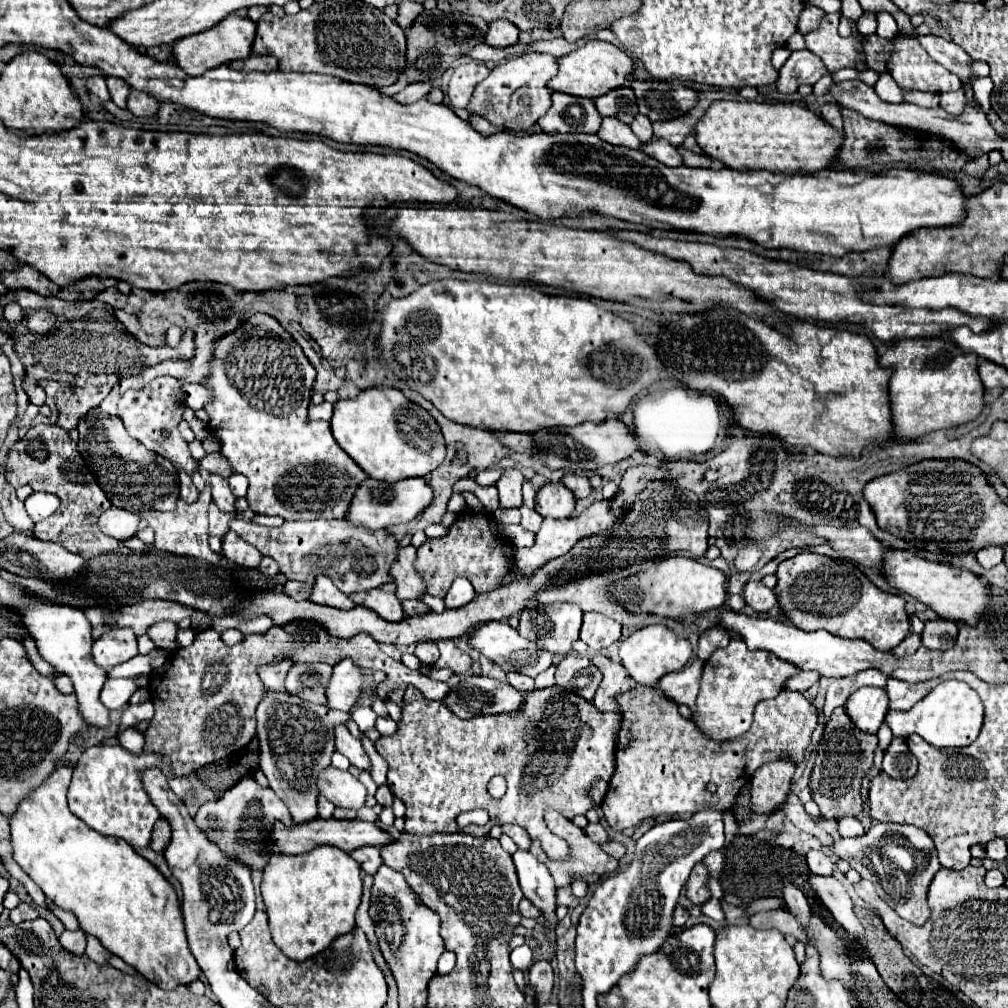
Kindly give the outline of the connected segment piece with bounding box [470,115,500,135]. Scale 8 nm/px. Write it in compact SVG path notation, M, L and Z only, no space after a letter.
M470 115L470 125L472 125L478 133L482 133L482 135L492 135L492 133L500 131L498 127L490 125L486 119L482 119L482 117L478 117L478 115Z

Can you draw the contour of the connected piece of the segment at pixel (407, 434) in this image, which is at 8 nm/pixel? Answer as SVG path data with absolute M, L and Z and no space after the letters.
M370 387L360 391L356 399L340 399L334 405L330 425L338 445L368 477L378 481L396 483L400 479L424 477L432 473L446 455L440 427L432 415L392 387Z

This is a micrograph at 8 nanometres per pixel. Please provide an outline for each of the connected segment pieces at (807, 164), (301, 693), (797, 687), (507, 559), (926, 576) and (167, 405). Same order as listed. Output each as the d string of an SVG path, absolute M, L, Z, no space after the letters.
M714 101L702 115L702 121L694 125L694 135L708 157L730 169L766 169L786 175L824 169L842 145L842 133L798 103Z
M298 663L288 671L286 689L304 701L326 705L326 685L330 677L332 667L326 663Z
M808 671L808 673L798 673L798 675L794 675L794 677L790 677L790 681L786 681L786 689L788 691L808 691L816 681L820 679L820 675L818 673L814 673L814 671Z
M464 509L458 519L450 525L448 533L440 539L428 539L426 545L418 547L418 559L414 563L416 571L424 575L426 593L434 597L444 597L454 579L466 577L476 593L492 591L510 573L514 545L502 537L498 523L488 513L476 513Z
M900 549L886 553L882 573L892 587L896 587L902 593L908 593L914 599L918 599L920 603L928 605L942 619L950 619L956 623L960 621L966 625L978 625L978 621L988 605L988 599L990 599L990 587L972 571L950 567L946 563L926 561L922 557L916 557L908 551L900 551Z
M158 377L142 389L128 389L118 403L118 415L134 439L138 439L142 445L152 449L154 453L160 453L162 457L180 465L186 473L192 473L196 467L196 461L192 459L188 451L188 443L182 439L178 431L178 423L182 421L184 407L186 403L180 389L180 381L174 377Z

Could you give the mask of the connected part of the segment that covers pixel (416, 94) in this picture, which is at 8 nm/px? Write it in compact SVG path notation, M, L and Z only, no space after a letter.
M412 83L412 85L408 85L404 91L392 95L392 99L398 101L398 103L404 103L404 105L406 105L406 103L414 103L414 101L426 97L426 93L428 93L430 89L432 89L432 83Z

